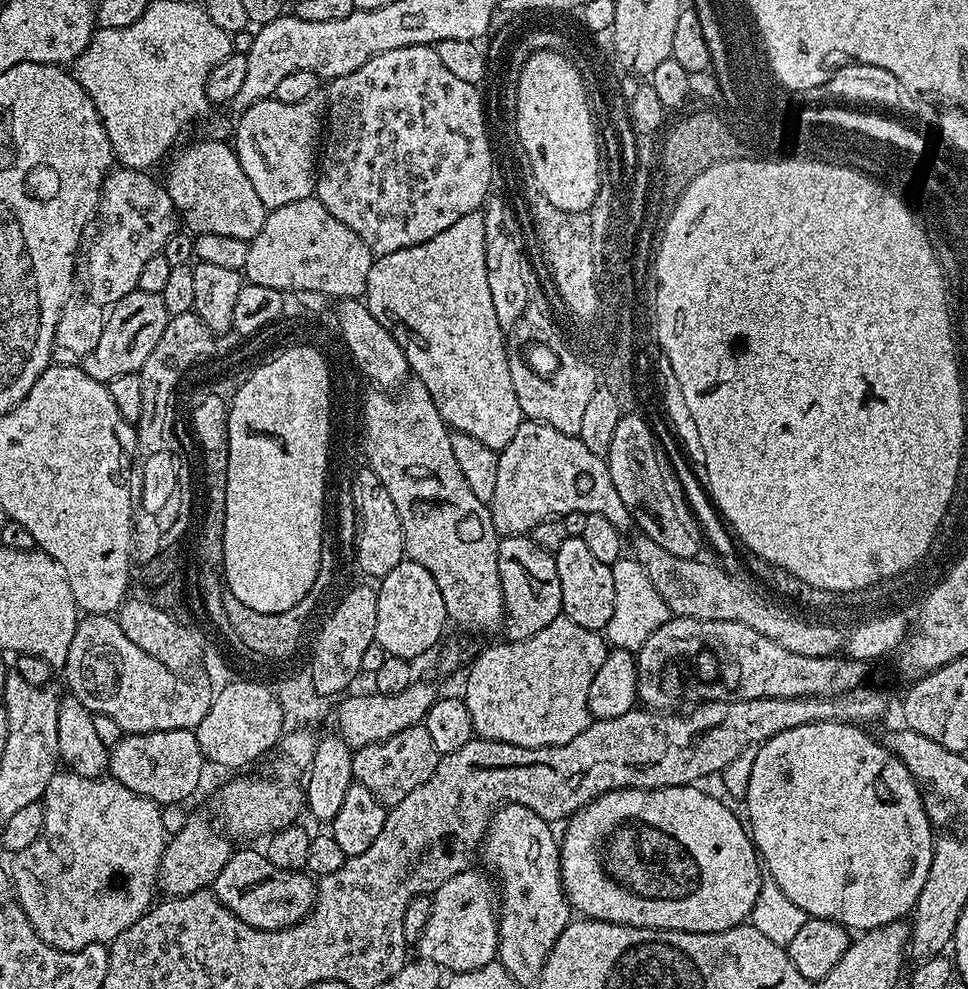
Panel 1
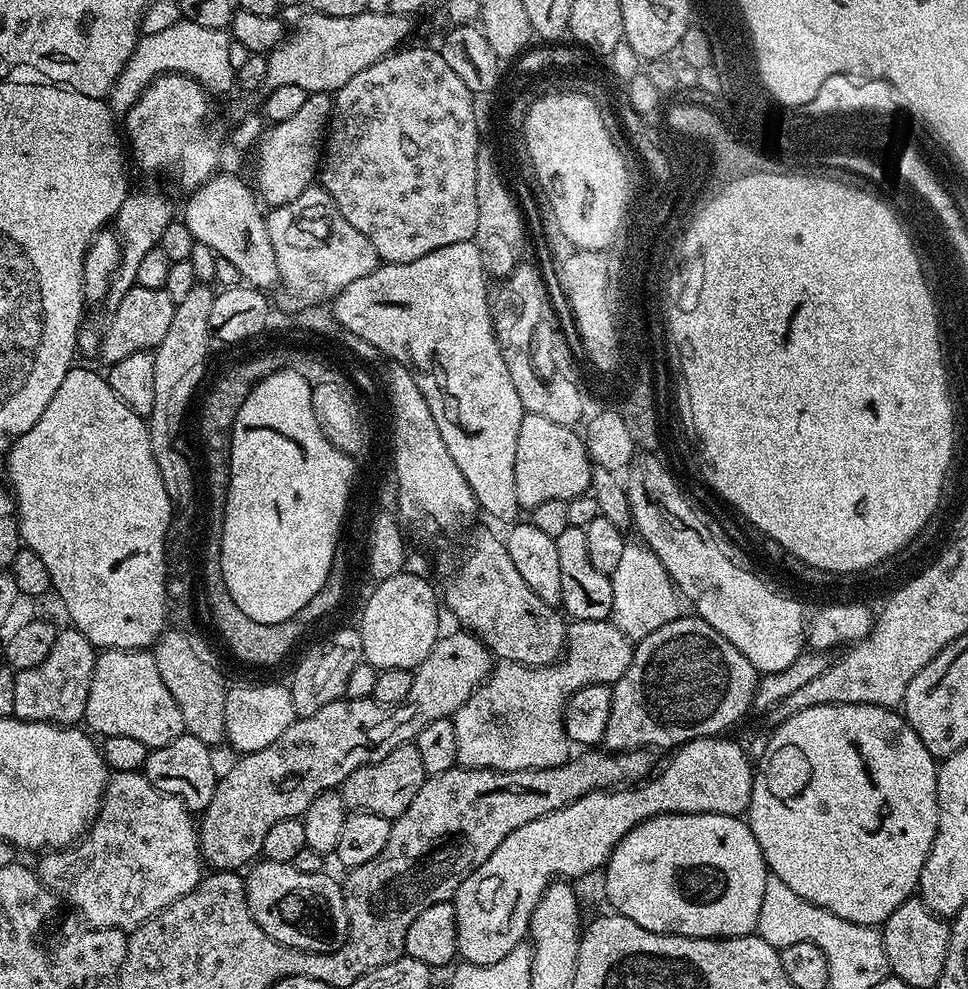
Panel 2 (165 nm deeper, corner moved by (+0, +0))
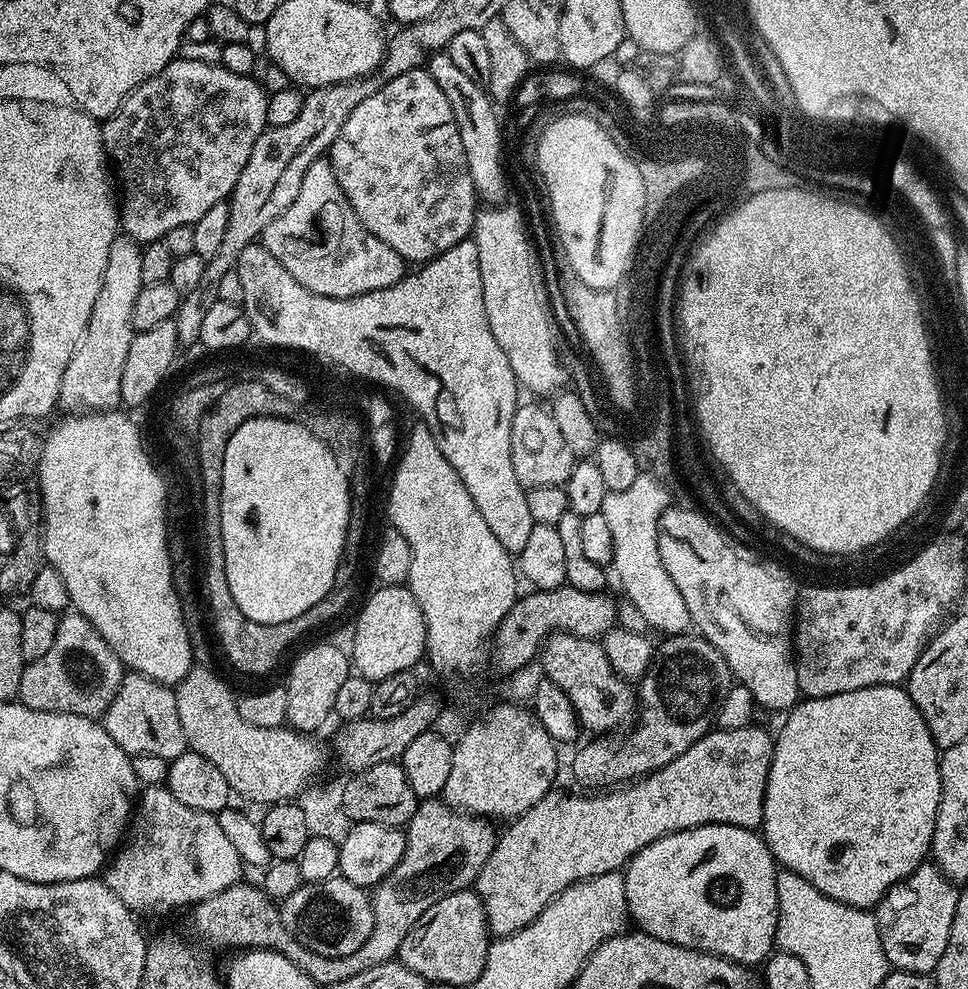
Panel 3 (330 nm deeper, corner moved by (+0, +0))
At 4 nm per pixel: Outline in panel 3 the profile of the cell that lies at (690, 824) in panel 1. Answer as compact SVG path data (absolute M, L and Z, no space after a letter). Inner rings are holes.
M703 824L690 830L666 834L650 842L650 846L633 856L623 869L628 915L639 931L662 938L662 942L708 952L712 956L733 960L735 964L760 966L772 955L776 942L777 871L778 865L772 851L751 828Z

